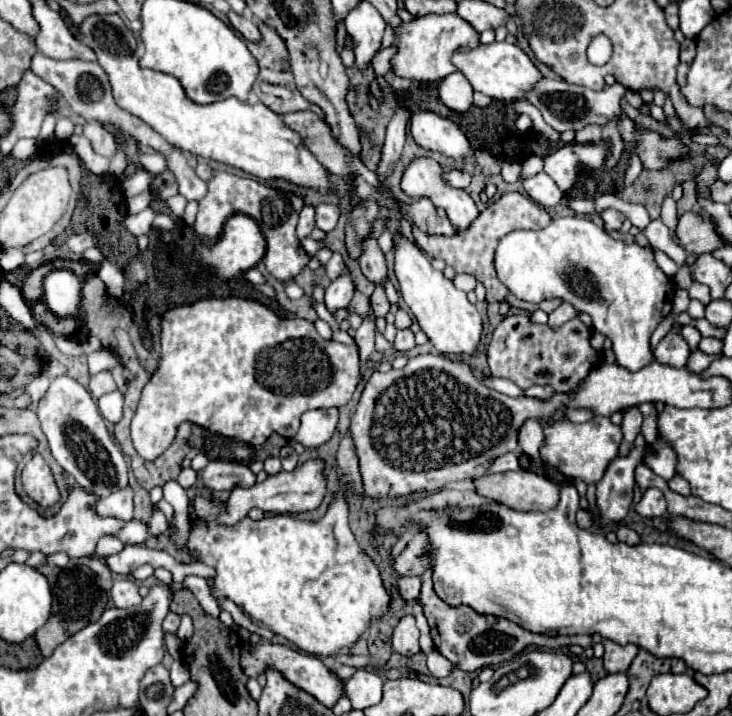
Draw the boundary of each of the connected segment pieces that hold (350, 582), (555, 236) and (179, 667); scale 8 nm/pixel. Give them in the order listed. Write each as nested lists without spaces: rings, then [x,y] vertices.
[[[335,493],[333,495],[333,501],[329,505],[329,511],[325,513],[325,517],[317,523],[311,523],[311,521],[301,521],[301,519],[293,519],[291,515],[271,515],[271,517],[263,517],[261,521],[253,521],[249,517],[241,519],[237,525],[229,527],[229,525],[221,525],[217,523],[217,515],[225,511],[225,503],[221,501],[215,501],[211,497],[203,497],[203,495],[197,495],[193,499],[193,529],[191,529],[191,535],[189,535],[189,557],[193,561],[201,561],[205,565],[211,565],[215,569],[215,575],[211,579],[207,579],[209,583],[209,589],[211,589],[211,595],[219,601],[219,599],[231,599],[243,613],[247,613],[253,621],[261,623],[263,627],[271,629],[273,633],[285,637],[287,641],[291,641],[295,647],[299,647],[301,651],[305,653],[311,653],[311,655],[335,655],[339,649],[349,649],[363,633],[365,629],[369,627],[369,621],[371,619],[377,619],[385,613],[385,609],[389,609],[389,595],[383,587],[383,581],[379,577],[379,569],[375,567],[375,563],[361,551],[359,543],[355,541],[351,529],[349,529],[349,505],[347,505],[347,499],[341,495],[341,493]]]
[[[559,217],[559,219],[553,219],[551,225],[547,225],[545,229],[539,229],[539,231],[513,231],[509,235],[505,235],[499,245],[497,245],[497,251],[495,251],[495,267],[497,267],[497,275],[501,279],[501,283],[519,299],[523,301],[529,301],[529,303],[541,303],[543,299],[561,299],[569,305],[573,305],[579,313],[587,313],[591,319],[593,319],[593,331],[599,331],[603,333],[605,337],[609,337],[613,341],[613,353],[615,353],[615,363],[627,371],[639,371],[641,367],[653,363],[653,349],[651,349],[651,333],[655,331],[655,327],[661,323],[663,317],[667,317],[671,313],[671,305],[673,305],[673,281],[657,267],[655,263],[655,257],[653,257],[653,251],[649,247],[639,247],[637,243],[623,243],[621,239],[613,239],[603,227],[595,225],[589,217]]]
[[[173,661],[173,665],[171,665],[171,683],[175,687],[179,687],[179,685],[187,683],[189,677],[191,677],[189,675],[189,667],[183,661]]]

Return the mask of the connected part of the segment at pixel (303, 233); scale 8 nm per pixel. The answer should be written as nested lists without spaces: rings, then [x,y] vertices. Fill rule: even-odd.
[[[305,205],[305,207],[301,209],[301,213],[299,213],[297,237],[299,237],[299,239],[307,237],[307,235],[313,231],[313,227],[315,227],[315,209],[309,207],[309,205]]]

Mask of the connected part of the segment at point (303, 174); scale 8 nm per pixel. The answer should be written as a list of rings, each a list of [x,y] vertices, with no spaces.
[[[89,15],[77,29],[83,43],[93,49],[97,63],[107,73],[117,105],[145,121],[171,145],[237,167],[263,181],[285,179],[297,187],[317,189],[319,193],[331,191],[327,169],[299,143],[299,133],[289,129],[281,121],[281,115],[273,113],[263,103],[251,105],[229,97],[213,105],[193,105],[175,77],[139,67],[139,57],[135,55],[137,41],[119,15]]]

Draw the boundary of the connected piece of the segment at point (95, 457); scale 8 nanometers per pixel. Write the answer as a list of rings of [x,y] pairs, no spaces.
[[[69,375],[53,379],[45,397],[37,405],[37,415],[55,461],[77,481],[81,489],[103,499],[113,491],[129,487],[129,465],[109,435],[91,393],[83,385]]]

